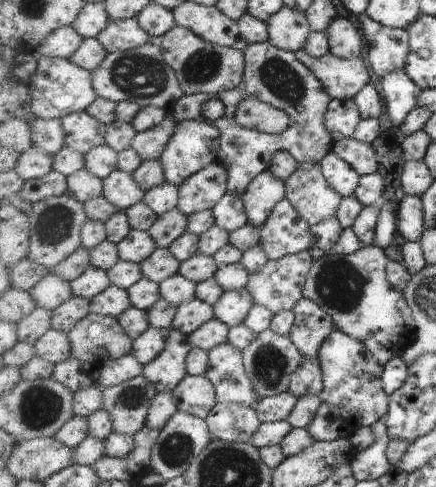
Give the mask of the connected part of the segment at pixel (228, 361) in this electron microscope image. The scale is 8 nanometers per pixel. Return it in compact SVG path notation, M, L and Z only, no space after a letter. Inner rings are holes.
M228 342L212 350L210 355L212 369L209 377L215 383L219 402L245 403L245 405L254 406L262 399L259 397L251 377L249 377L248 369L244 363L243 351Z

